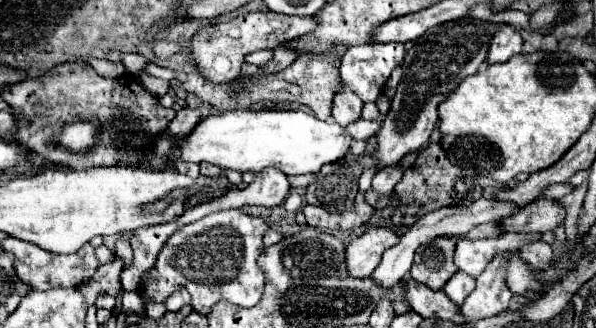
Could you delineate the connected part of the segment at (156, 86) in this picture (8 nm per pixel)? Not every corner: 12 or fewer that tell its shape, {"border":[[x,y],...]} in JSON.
{"border":[[140,72],[142,86],[158,98],[170,88],[168,80],[148,76]]}

